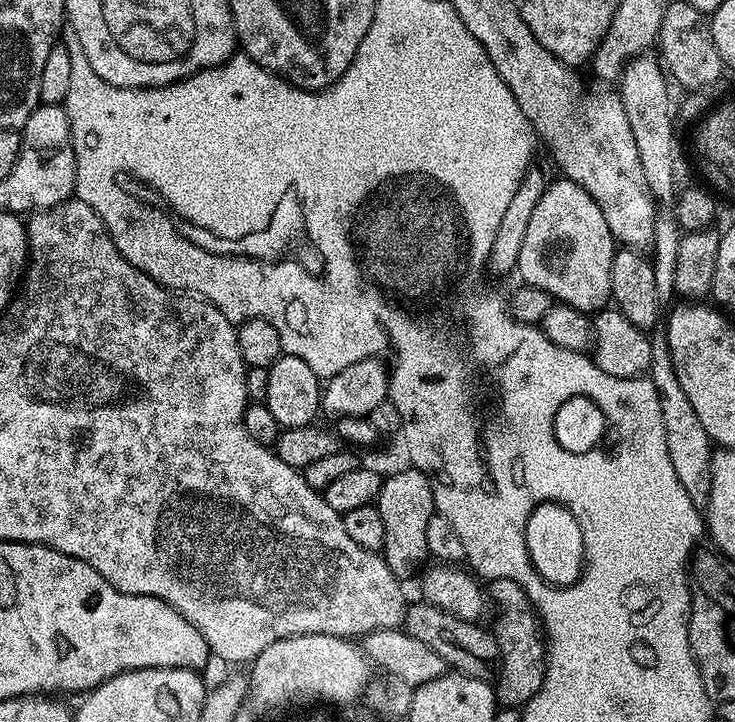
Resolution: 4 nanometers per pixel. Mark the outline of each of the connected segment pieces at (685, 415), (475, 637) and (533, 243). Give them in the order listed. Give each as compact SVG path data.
M662 328L655 329L651 337L651 364L647 373L649 380L654 382L654 388L658 393L670 462L673 463L674 472L682 486L685 487L686 494L690 495L690 500L697 507L702 508L708 503L714 448L709 435L703 429L702 422L698 419L698 414L694 411L694 406L687 401L686 394L679 385L677 374L674 373L673 360L669 354L667 331Z
M427 602L407 605L403 631L409 632L418 642L423 642L444 660L449 669L473 676L479 680L488 680L500 667L500 651L495 631L483 628L483 623L475 620L463 620L438 606Z
M556 178L545 187L530 222L526 222L526 238L522 238L515 271L520 272L524 284L546 290L553 301L595 314L609 307L612 300L610 266L617 251L598 202L572 180Z

